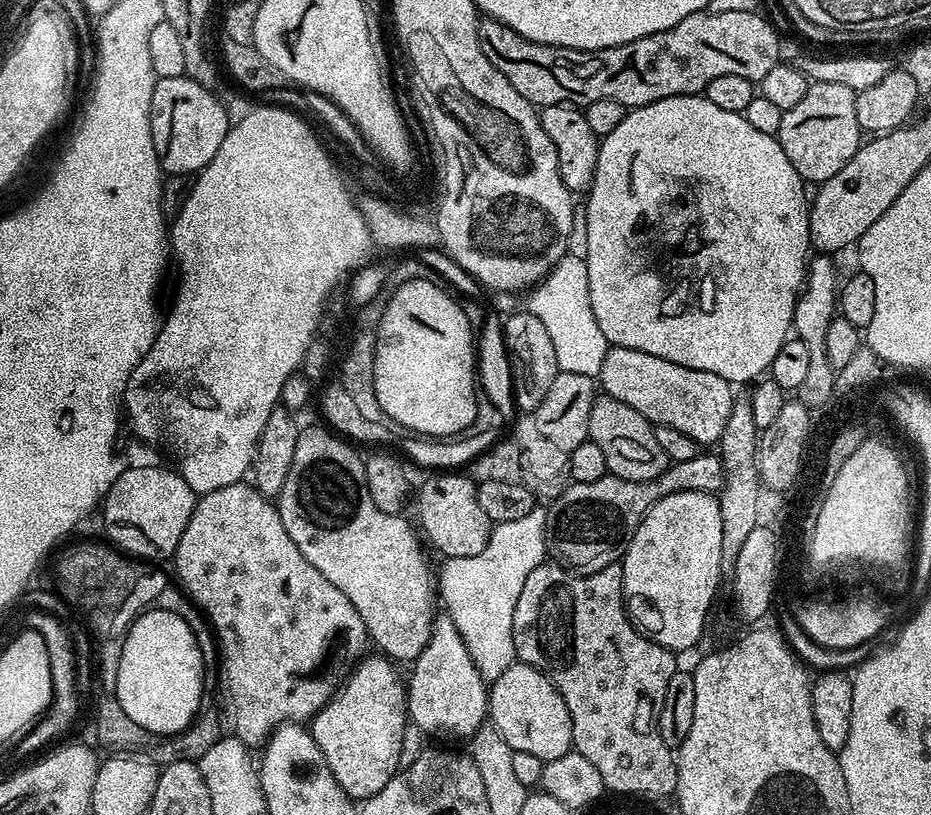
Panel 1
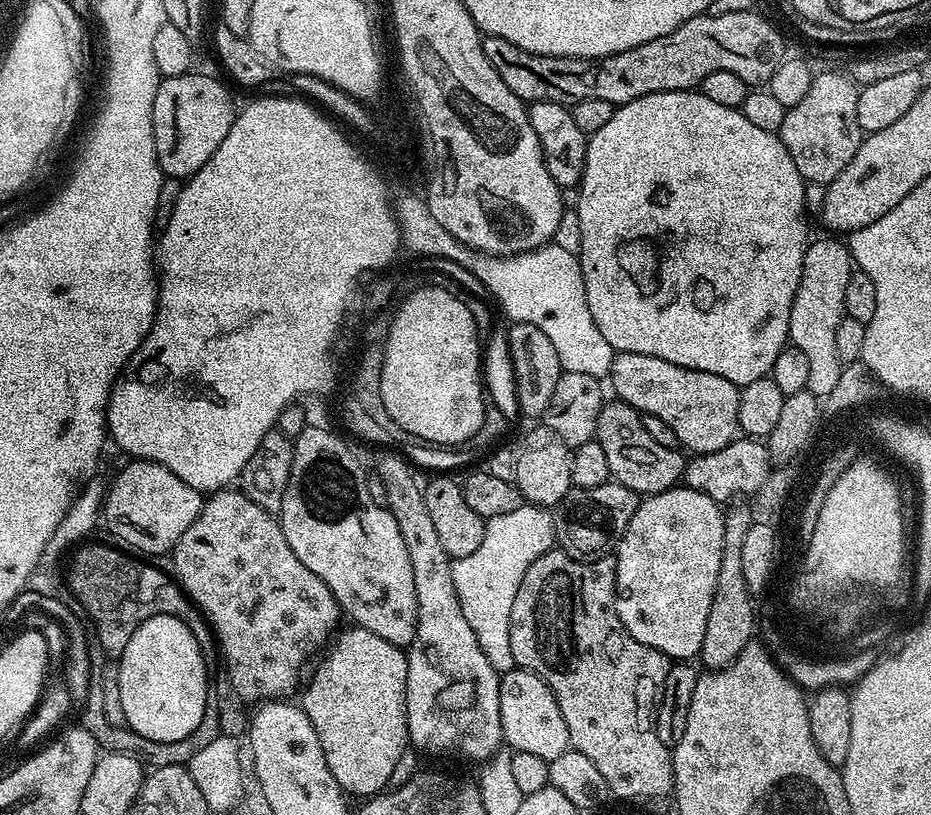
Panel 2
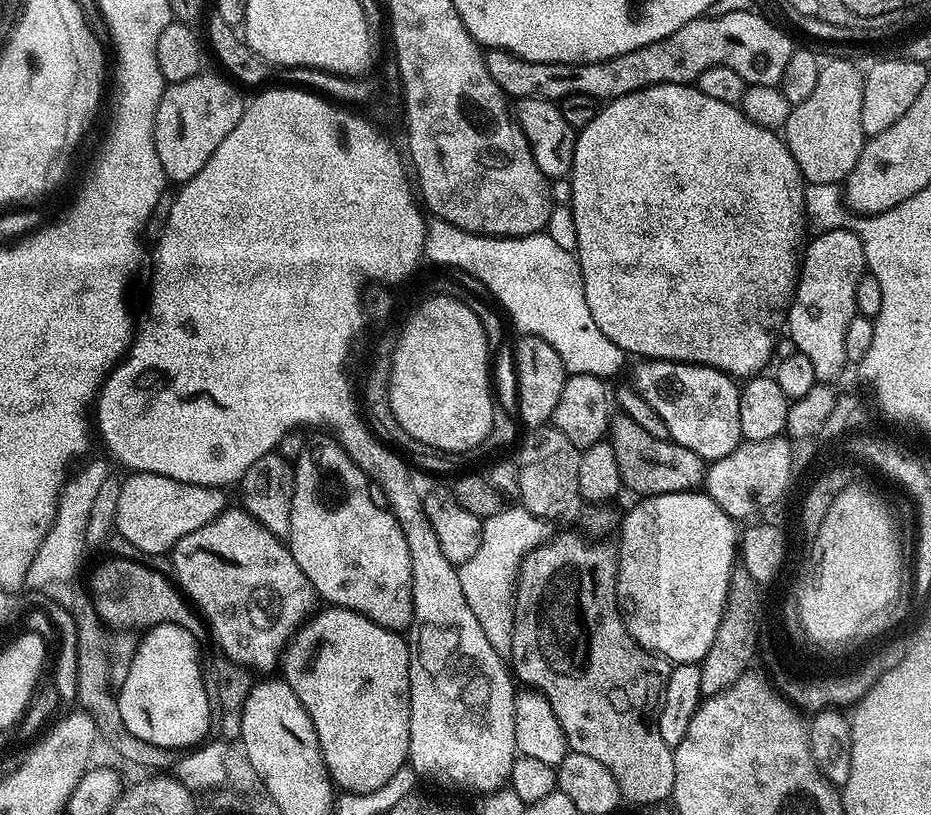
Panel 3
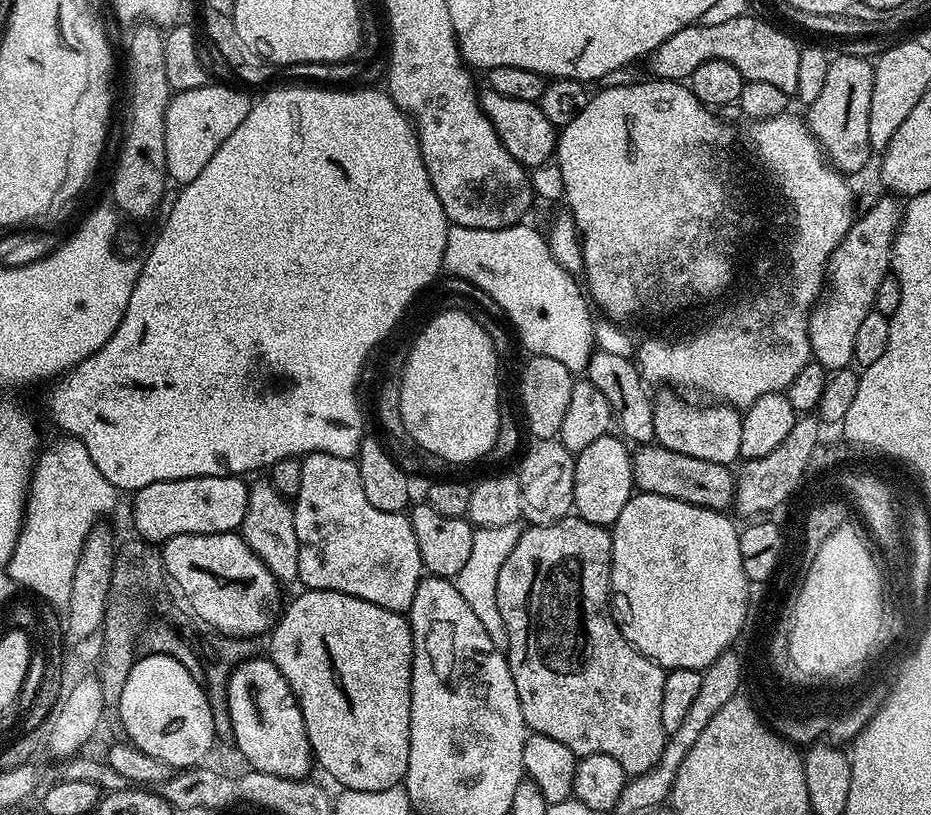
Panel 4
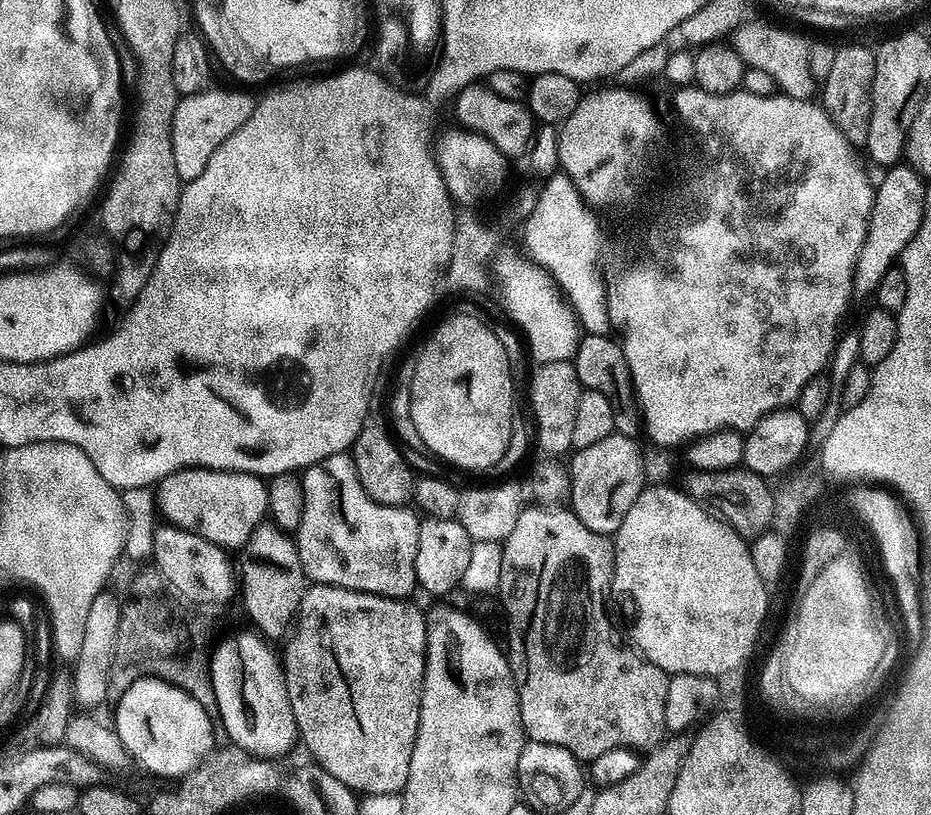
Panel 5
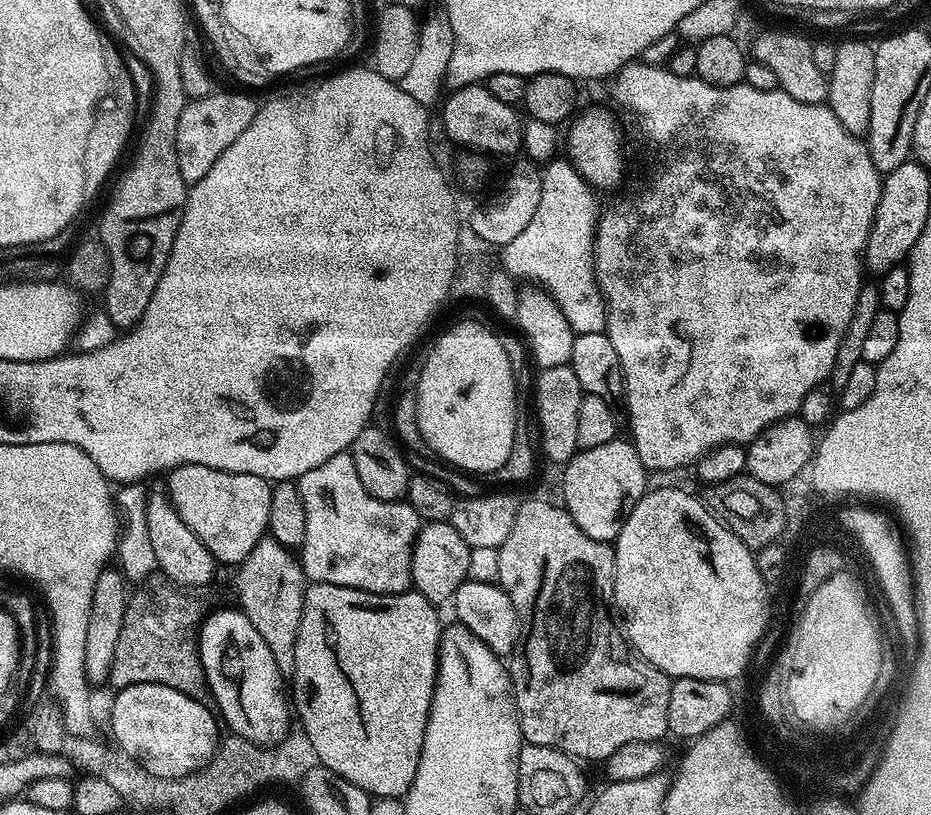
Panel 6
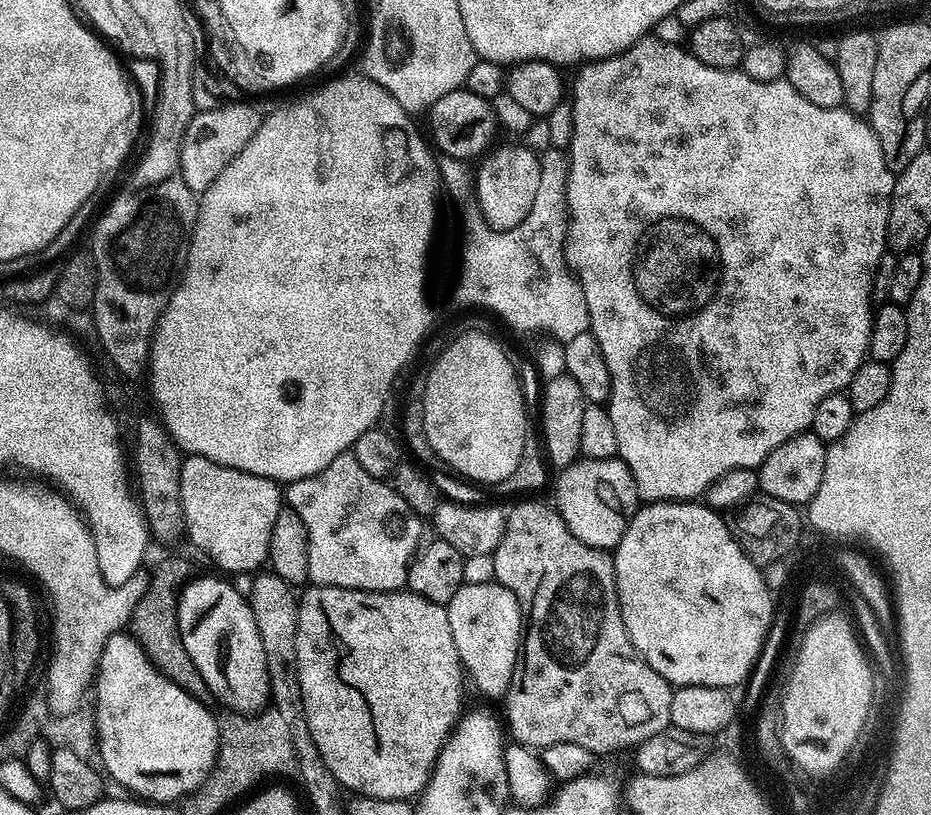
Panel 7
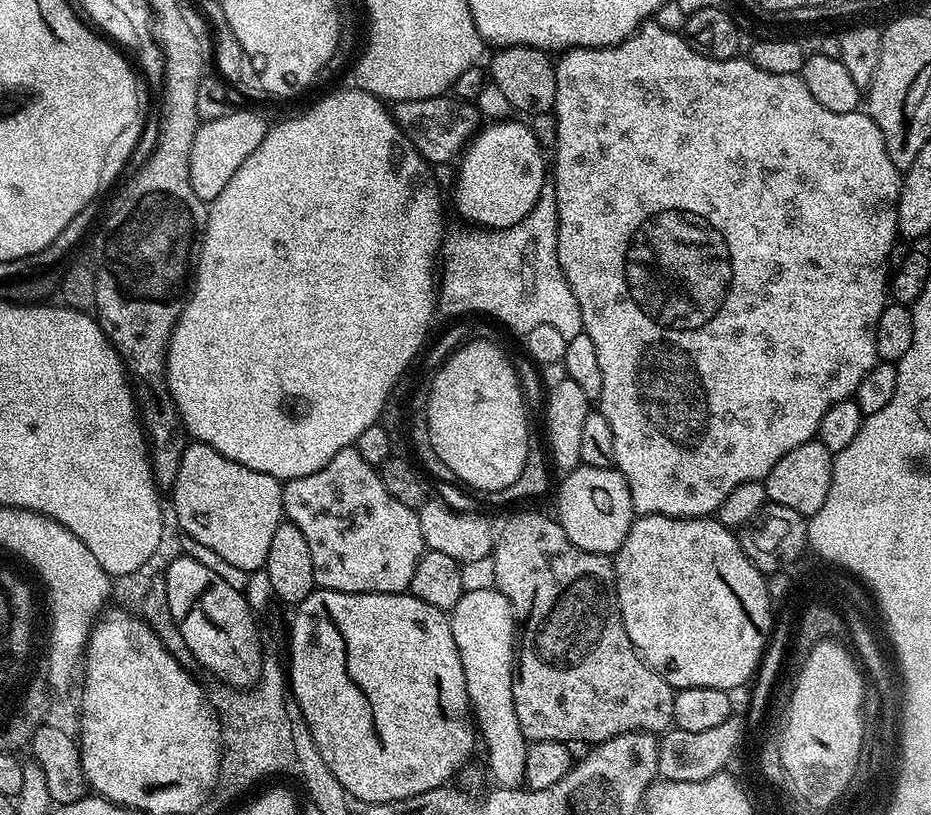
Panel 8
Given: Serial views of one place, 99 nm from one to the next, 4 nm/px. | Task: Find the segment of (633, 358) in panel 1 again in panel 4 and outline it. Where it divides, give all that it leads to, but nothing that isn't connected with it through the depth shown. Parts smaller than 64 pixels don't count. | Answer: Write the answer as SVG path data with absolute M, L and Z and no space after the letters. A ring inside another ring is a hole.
M664 390L654 400L654 422L656 440L661 445L678 454L690 454L694 458L706 458L706 462L718 462L729 466L741 459L742 416L732 405L723 402L708 402L705 408L687 404L683 395L672 390Z

